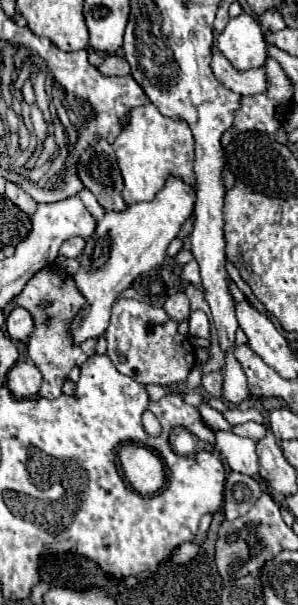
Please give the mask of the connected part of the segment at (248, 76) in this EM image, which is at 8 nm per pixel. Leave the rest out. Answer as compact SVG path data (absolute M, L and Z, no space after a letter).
M213 51L211 59L213 75L231 91L239 95L257 95L267 89L267 75L263 67L237 71L219 51Z

